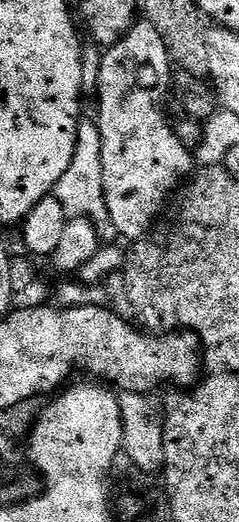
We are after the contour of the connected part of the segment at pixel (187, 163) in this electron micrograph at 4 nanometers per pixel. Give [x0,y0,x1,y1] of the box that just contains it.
[98,20,193,240]

